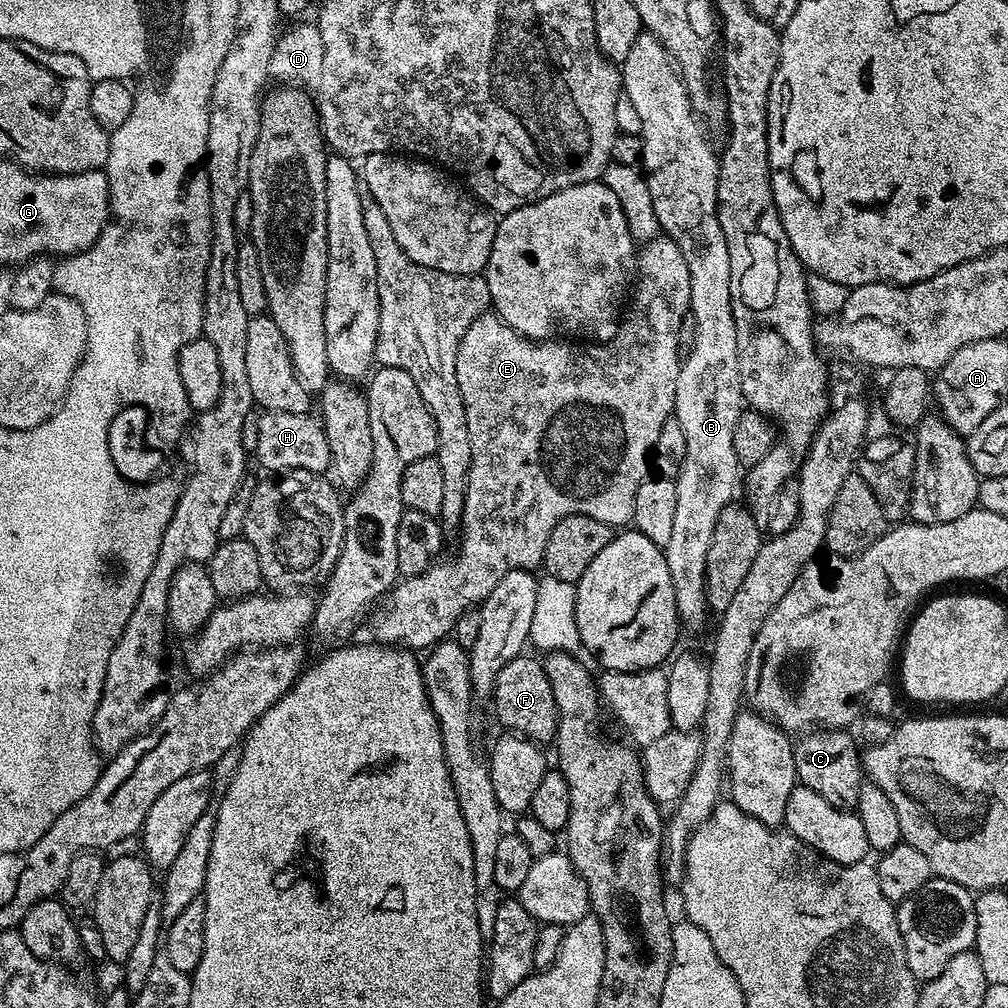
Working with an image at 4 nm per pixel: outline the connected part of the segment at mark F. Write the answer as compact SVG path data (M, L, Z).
M521 654L506 663L498 673L490 700L496 703L496 716L507 731L537 742L551 741L555 737L558 710L554 690L550 690L550 678L546 678L546 670L539 659Z

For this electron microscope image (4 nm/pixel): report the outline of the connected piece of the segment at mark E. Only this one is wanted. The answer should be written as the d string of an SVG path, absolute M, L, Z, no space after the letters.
M658 234L639 249L635 275L630 303L618 327L613 331L612 337L603 342L569 342L564 338L531 340L518 334L518 330L506 326L506 322L492 310L485 312L474 322L470 322L470 330L462 334L456 363L458 390L462 390L462 406L466 406L466 430L470 430L470 474L466 486L466 502L458 529L459 536L461 535L460 549L456 552L456 561L441 559L431 564L422 574L409 576L397 583L387 601L388 609L372 624L372 632L376 635L373 637L379 643L409 650L421 650L420 648L428 650L439 644L441 640L451 637L456 626L456 619L463 612L469 611L470 606L480 606L506 574L519 568L536 570L543 565L546 542L550 542L550 530L554 530L554 526L558 526L562 518L589 516L598 518L598 522L606 522L613 526L624 526L631 521L634 514L634 494L638 494L638 486L642 486L642 482L650 475L654 442L658 442L658 434L662 426L667 420L673 419L676 410L678 374L682 363L680 327L684 324L684 316L686 320L690 312L690 270L686 266L686 258L682 258L682 250L678 250L678 246L670 236Z

